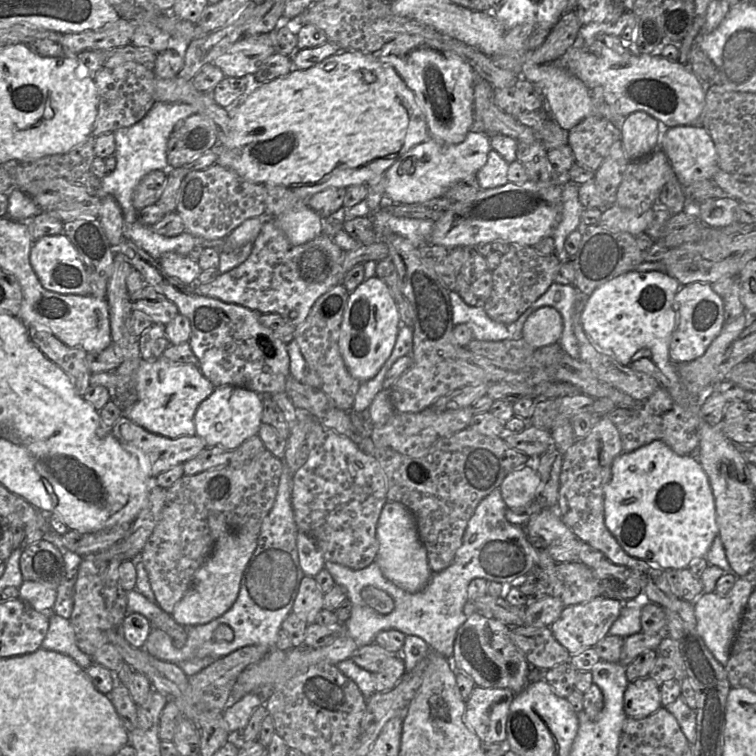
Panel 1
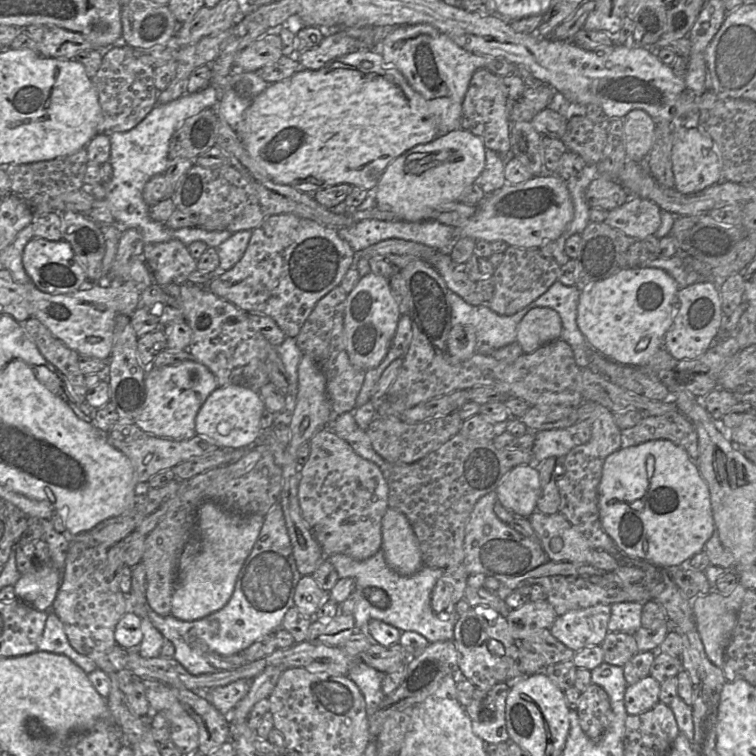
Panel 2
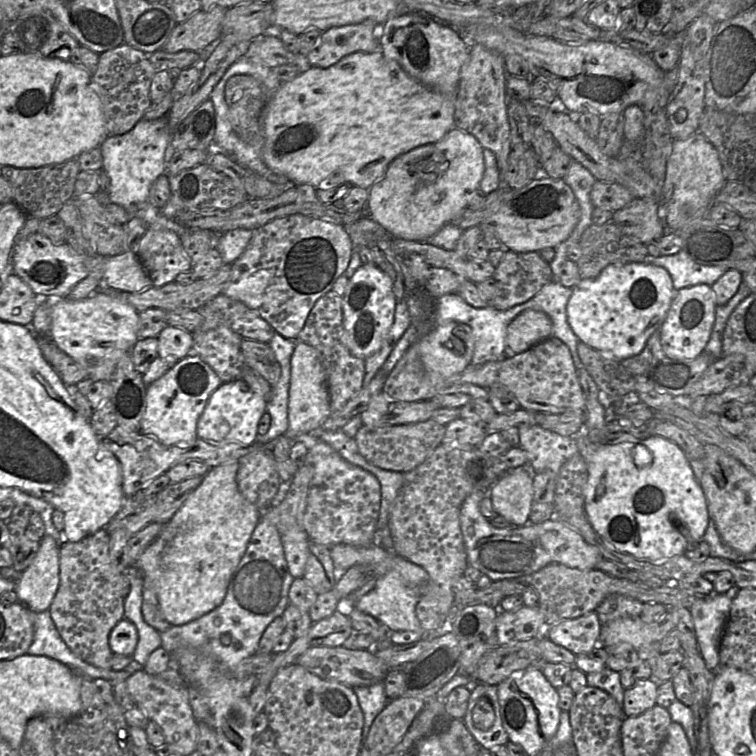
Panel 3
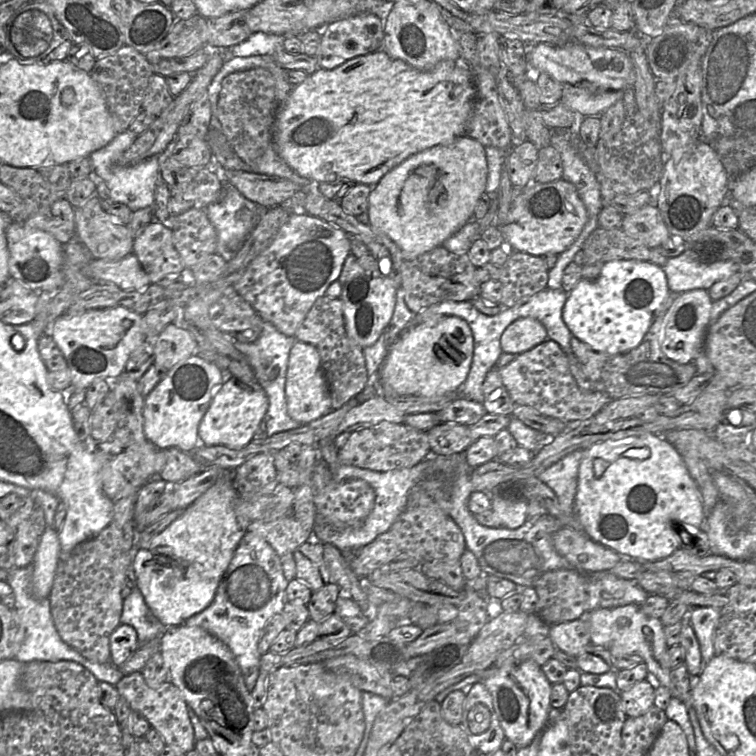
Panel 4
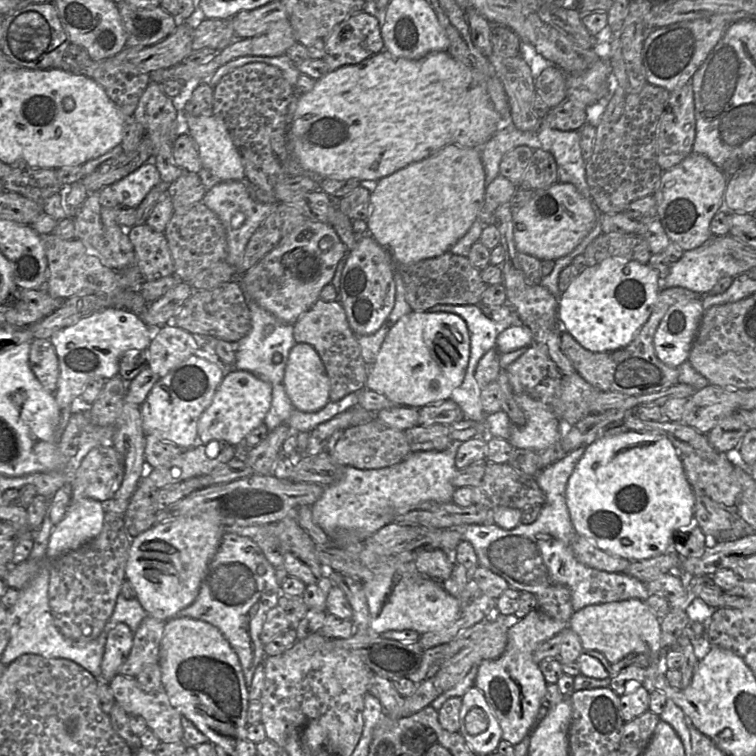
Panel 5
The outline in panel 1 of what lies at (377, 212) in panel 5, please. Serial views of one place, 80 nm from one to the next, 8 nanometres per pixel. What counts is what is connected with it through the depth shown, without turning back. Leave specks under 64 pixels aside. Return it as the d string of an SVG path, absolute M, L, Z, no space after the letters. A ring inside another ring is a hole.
M470 130L458 144L441 144L434 139L412 147L385 172L384 196L393 203L414 204L441 197L455 182L465 179L486 164L491 150L490 136Z

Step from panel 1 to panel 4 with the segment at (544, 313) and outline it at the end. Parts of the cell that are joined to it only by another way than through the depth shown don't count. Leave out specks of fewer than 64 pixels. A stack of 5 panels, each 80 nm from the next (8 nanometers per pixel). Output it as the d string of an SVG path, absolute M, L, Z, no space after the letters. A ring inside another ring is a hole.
M520 318L511 323L502 333L502 352L521 354L547 340L543 324L532 318Z

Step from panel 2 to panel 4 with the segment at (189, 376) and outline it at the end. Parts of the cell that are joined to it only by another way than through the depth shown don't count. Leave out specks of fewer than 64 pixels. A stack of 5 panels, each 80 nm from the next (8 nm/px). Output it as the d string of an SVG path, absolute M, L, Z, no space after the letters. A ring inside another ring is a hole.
M199 354L181 360L167 371L154 389L145 397L143 430L148 441L160 449L193 450L200 440L198 427L216 389L225 380L226 373Z

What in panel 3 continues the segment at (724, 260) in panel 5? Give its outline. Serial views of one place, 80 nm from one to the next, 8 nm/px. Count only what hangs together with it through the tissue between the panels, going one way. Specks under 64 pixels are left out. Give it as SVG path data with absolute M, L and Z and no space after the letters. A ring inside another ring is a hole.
M683 250L675 255L648 257L647 263L664 268L671 276L675 291L696 285L711 286L727 271L722 267L701 265Z

